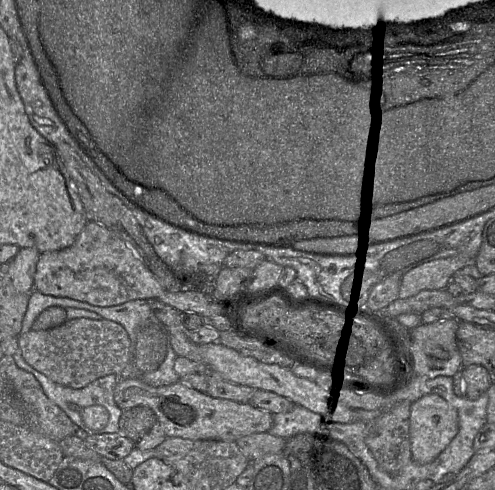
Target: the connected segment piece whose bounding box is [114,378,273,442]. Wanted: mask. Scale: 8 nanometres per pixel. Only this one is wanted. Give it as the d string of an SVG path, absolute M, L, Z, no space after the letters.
M138 378L119 379L114 390L114 400L122 410L135 406L151 409L166 437L233 442L243 435L268 432L272 425L273 414L270 412L249 403L211 397L181 381L154 387Z

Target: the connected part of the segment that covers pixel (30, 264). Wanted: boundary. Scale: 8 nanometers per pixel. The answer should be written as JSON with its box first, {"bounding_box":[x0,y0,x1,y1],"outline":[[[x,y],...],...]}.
{"bounding_box":[9,248,40,294],"outline":[[[22,248],[9,262],[9,274],[17,292],[30,294],[34,290],[34,277],[40,254],[35,248]]]}

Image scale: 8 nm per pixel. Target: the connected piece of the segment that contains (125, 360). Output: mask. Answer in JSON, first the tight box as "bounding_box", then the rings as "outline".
{"bounding_box":[18,318,132,389],"outline":[[[77,318],[49,330],[20,333],[18,344],[30,366],[51,381],[74,389],[107,375],[119,375],[132,362],[132,343],[126,330],[106,319]]]}

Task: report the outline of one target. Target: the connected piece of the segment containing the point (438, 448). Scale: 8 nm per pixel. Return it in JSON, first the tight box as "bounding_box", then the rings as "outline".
{"bounding_box":[409,393,458,464],"outline":[[[431,393],[412,403],[410,410],[409,440],[412,459],[428,464],[449,445],[458,432],[458,412],[444,398]]]}

